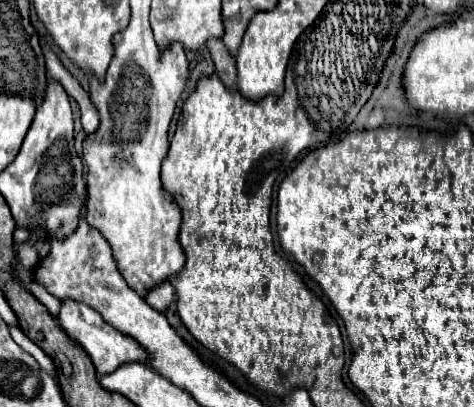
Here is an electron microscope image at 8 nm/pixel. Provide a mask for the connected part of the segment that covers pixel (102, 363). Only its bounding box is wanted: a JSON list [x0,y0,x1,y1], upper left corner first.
[58,299,148,375]

